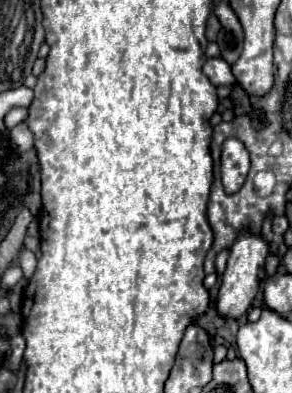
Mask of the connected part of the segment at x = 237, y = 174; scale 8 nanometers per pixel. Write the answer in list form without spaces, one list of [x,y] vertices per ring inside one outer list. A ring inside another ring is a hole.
[[[227,139],[221,145],[221,181],[227,193],[235,193],[247,177],[249,153],[239,139]]]

